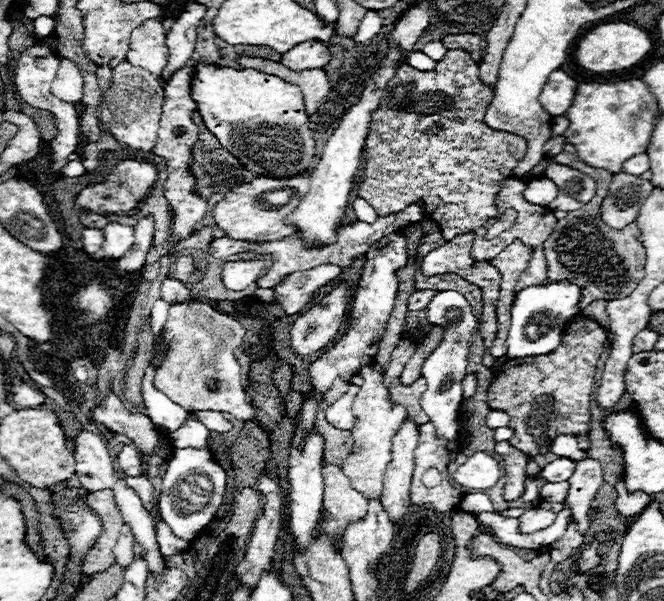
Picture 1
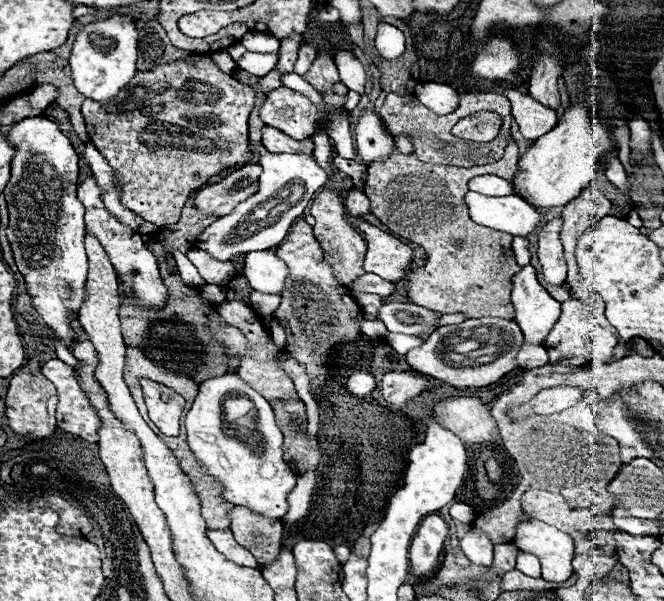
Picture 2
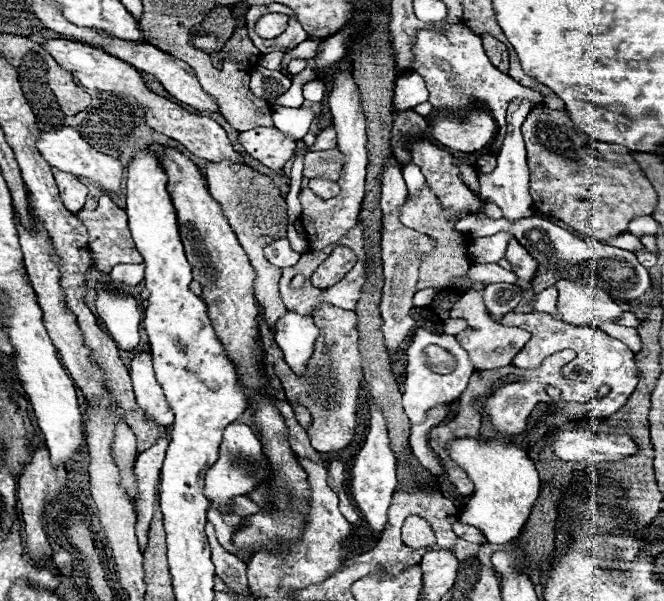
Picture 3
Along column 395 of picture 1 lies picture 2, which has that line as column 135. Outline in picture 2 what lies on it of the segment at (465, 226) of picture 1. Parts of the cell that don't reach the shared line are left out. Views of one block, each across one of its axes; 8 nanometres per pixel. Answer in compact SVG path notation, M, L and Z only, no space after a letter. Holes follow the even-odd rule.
M298 34L282 40L278 68L268 76L262 76L256 86L246 86L234 80L230 74L218 70L210 56L200 56L196 64L176 60L172 64L156 66L150 72L136 72L134 80L118 94L118 108L114 114L108 114L94 100L84 100L82 116L86 120L90 140L114 170L120 188L120 204L156 226L176 224L192 190L206 184L206 180L222 168L240 168L248 164L252 156L248 148L248 116L254 110L256 96L266 96L268 92L280 88L282 74L294 72L300 42L302 36Z

